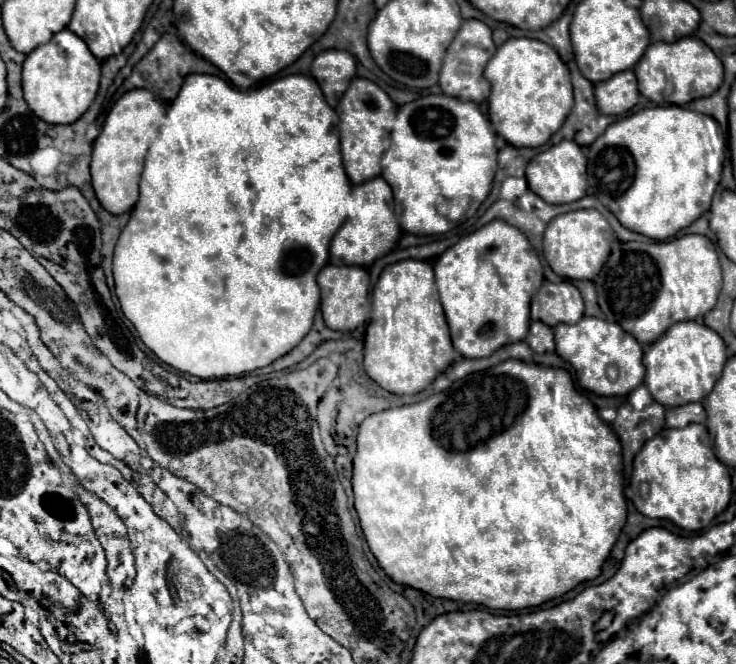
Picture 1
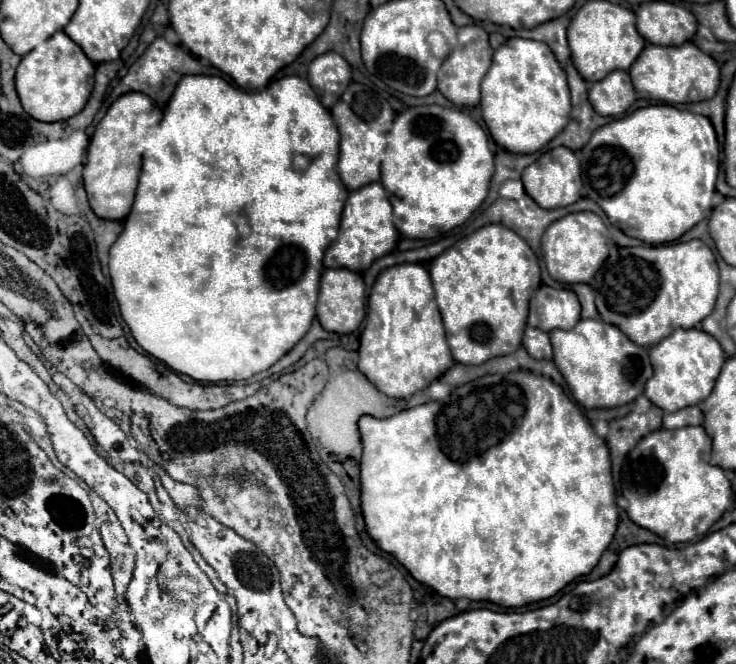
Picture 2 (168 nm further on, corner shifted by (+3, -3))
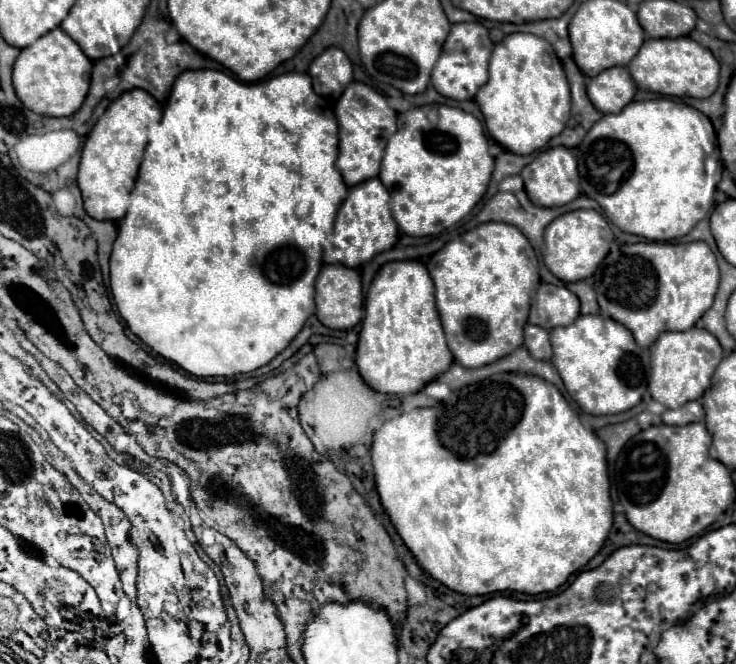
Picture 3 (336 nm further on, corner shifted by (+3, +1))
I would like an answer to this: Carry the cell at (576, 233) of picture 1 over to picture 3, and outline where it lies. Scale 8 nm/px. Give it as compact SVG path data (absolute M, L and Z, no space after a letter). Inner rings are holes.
M573 210L555 218L545 228L545 266L563 282L577 282L593 276L601 260L609 254L609 240L603 232L611 232L611 228L597 210Z

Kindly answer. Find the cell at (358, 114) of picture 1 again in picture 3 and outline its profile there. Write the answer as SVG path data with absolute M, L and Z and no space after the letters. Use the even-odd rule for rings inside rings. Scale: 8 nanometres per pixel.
M351 82L341 94L335 116L339 122L339 158L337 168L347 186L369 180L381 172L381 158L385 144L397 130L397 112L387 104L387 98L363 82Z

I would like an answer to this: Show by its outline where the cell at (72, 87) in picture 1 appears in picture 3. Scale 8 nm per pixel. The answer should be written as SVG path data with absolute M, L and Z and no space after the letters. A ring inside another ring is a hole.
M55 28L23 48L13 66L13 86L25 108L43 116L71 116L89 92L91 60L61 28Z

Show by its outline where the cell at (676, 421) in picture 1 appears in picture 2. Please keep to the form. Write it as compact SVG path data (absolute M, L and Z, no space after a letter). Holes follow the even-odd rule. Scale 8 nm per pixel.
M689 406L663 416L663 428L667 430L675 430L683 426L699 426L699 424L703 424L703 414L697 406Z

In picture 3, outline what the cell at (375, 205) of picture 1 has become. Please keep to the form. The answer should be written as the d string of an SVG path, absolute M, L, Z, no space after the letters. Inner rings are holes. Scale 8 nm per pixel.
M379 178L365 180L349 188L349 196L341 204L335 220L335 238L333 252L327 252L327 262L345 264L349 268L359 268L369 262L379 252L389 250L399 238L399 228L391 216L391 198Z

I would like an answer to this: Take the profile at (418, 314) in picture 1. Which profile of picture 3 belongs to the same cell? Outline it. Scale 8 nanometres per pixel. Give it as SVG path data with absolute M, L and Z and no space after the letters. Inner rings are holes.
M387 262L375 274L365 298L365 318L359 332L355 362L365 382L383 394L419 392L453 362L435 308L433 280L421 262Z

